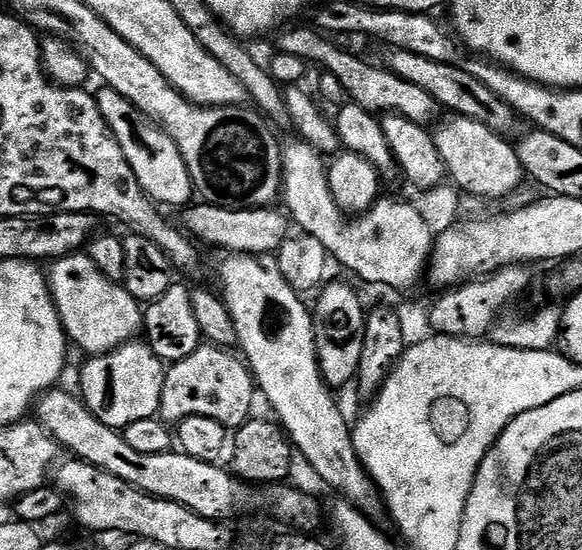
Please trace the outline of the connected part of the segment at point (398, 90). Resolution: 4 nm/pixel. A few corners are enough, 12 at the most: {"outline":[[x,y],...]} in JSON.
{"outline":[[283,29],[277,53],[330,73],[370,114],[424,127],[438,102],[317,29]]}

